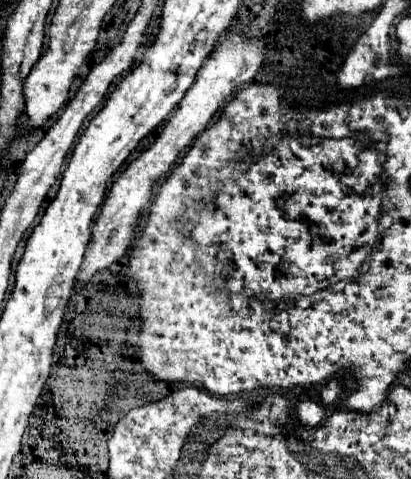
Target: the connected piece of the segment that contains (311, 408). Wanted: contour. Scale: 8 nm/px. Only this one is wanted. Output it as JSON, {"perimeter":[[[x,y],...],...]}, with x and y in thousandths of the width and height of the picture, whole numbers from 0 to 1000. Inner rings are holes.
{"perimeter":[[[745,829],[745,833],[730,833],[730,837],[725,837],[720,871],[725,871],[730,887],[769,891],[769,887],[788,875],[793,854],[798,854],[798,850],[788,850],[788,846],[779,846],[774,837],[759,837],[754,829]]]}

